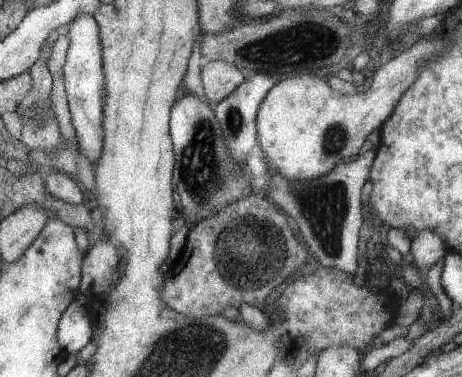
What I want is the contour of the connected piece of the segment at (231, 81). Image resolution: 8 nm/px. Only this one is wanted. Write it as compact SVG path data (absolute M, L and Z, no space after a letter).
M207 61L201 67L200 80L202 80L204 96L215 105L242 84L244 76L236 66L220 61Z

